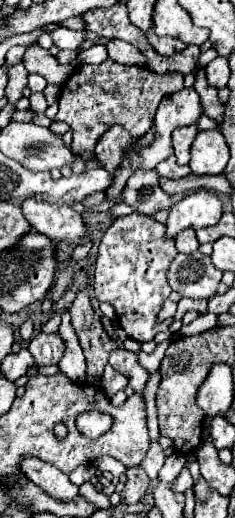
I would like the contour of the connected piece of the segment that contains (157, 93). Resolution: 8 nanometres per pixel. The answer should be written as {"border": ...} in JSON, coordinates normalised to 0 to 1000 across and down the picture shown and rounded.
{"border":[[[443,116],[417,127],[323,127],[315,143],[264,166],[255,193],[247,193],[247,220],[230,232],[264,232],[315,251],[306,290],[315,297],[340,293],[400,293],[417,266],[460,251],[477,239],[528,243],[562,266],[604,266],[638,243],[672,208],[672,197],[783,170],[783,143],[664,143],[621,127],[528,127],[485,116]]]}

